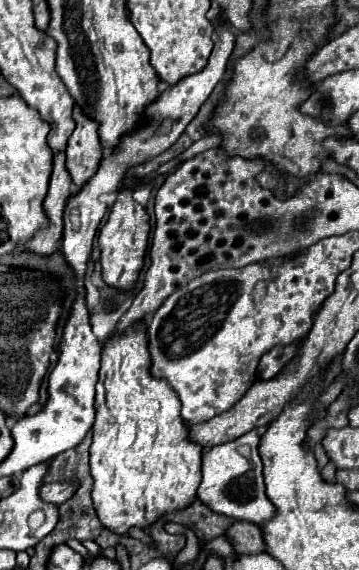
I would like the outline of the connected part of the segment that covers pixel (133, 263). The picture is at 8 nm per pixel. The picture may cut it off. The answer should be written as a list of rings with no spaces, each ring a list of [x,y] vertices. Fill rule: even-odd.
[[[120,190],[118,200],[114,202],[108,222],[100,228],[98,248],[100,248],[100,266],[102,280],[118,290],[132,290],[138,282],[138,274],[144,266],[144,254],[148,248],[148,214],[146,210],[132,198],[132,190]]]

